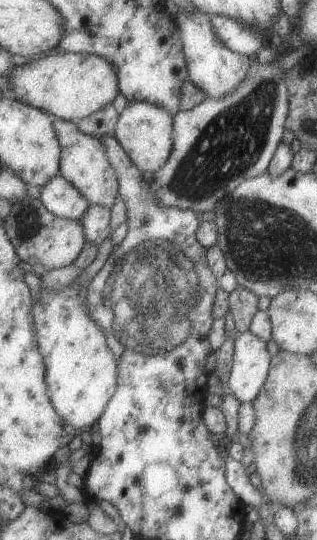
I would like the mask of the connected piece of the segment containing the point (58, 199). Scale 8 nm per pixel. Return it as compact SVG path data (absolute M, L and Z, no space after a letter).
M63 175L55 176L42 188L40 199L53 214L71 220L81 220L91 206L87 196Z

